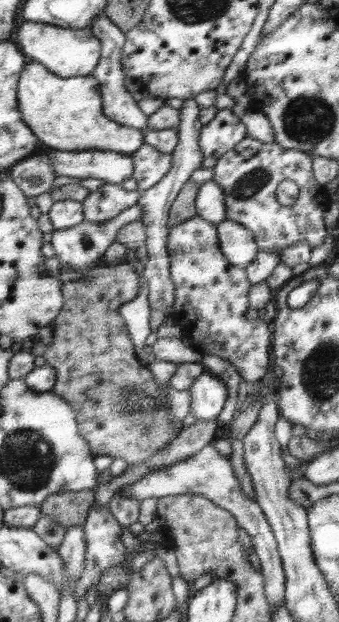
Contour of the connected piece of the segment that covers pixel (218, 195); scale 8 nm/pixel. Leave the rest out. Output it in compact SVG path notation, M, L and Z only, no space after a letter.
M208 180L198 187L195 199L197 216L218 225L227 219L224 192L214 180Z

